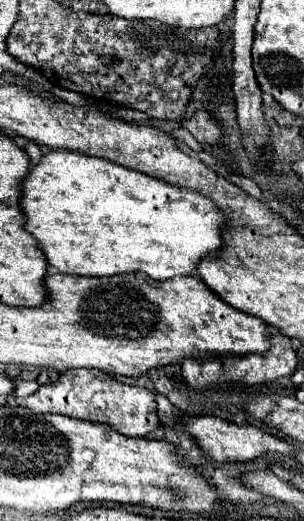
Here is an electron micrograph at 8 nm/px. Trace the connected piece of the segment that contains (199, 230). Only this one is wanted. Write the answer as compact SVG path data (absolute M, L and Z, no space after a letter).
M50 150L42 160L30 168L24 184L22 184L22 208L26 214L26 230L40 242L42 252L46 254L46 260L50 266L58 268L64 274L78 274L78 276L116 276L124 272L144 272L152 280L170 280L174 276L194 276L198 270L196 266L204 258L216 258L220 250L224 248L224 230L226 230L226 218L224 212L210 200L202 198L196 190L184 190L178 186L172 186L170 182L164 182L162 178L154 178L148 174L142 174L138 170L120 166L116 162L94 158L86 154L76 154L70 150Z

